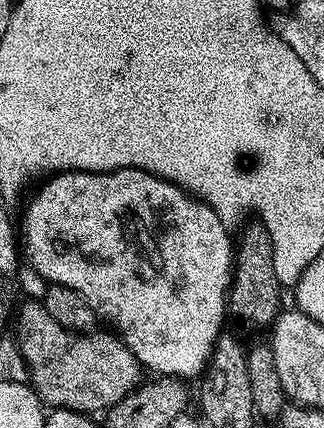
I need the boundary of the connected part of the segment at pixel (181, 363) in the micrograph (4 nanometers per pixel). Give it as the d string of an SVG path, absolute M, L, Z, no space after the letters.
M123 167L121 171L62 171L51 177L45 178L43 182L39 184L40 188L36 191L36 196L28 203L28 208L24 211L24 241L22 237L22 255L26 260L28 258L27 266L31 270L35 271L40 276L41 280L45 284L51 285L56 284L58 286L65 286L67 289L72 289L76 293L80 293L82 297L88 302L89 306L96 313L101 320L109 319L114 326L117 327L115 330L118 332L119 338L123 339L125 345L131 349L134 353L134 357L138 360L141 368L147 369L148 367L157 376L162 375L174 375L178 379L185 381L192 381L192 378L203 376L210 357L212 356L212 350L216 344L216 339L225 330L224 327L224 315L226 319L226 308L228 305L228 292L232 286L232 264L234 262L234 239L230 236L229 228L225 227L223 221L218 217L218 213L214 213L214 209L210 209L210 205L206 205L201 199L196 198L194 195L188 194L188 192L182 190L181 187L176 184L166 181L165 179L159 179L156 175L152 175L149 171L140 171L136 167Z

